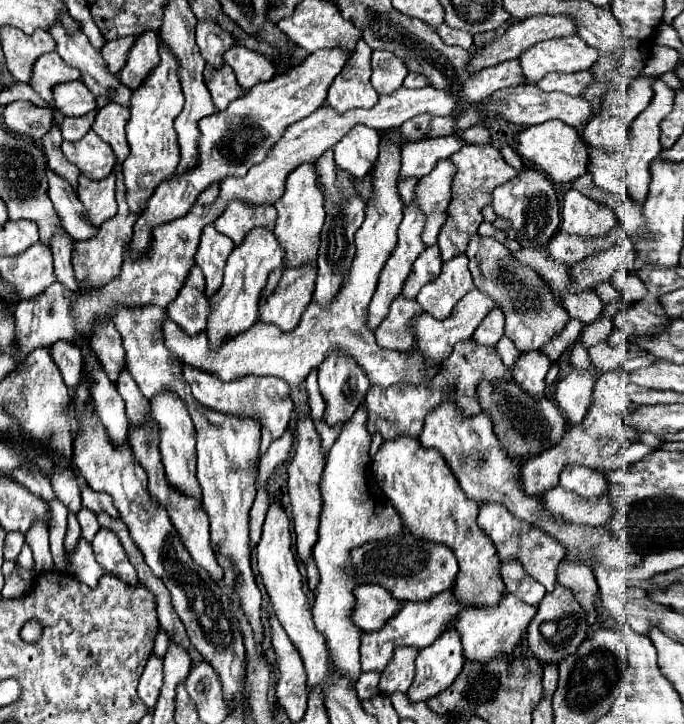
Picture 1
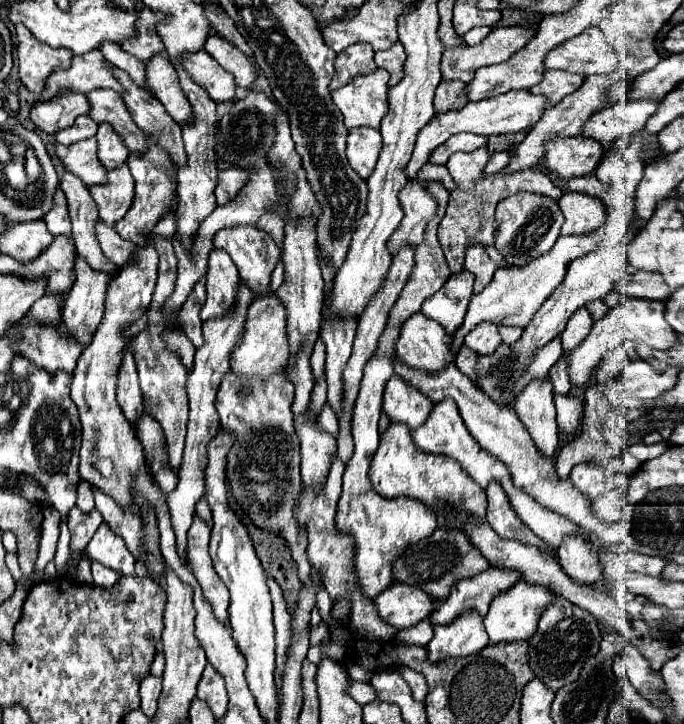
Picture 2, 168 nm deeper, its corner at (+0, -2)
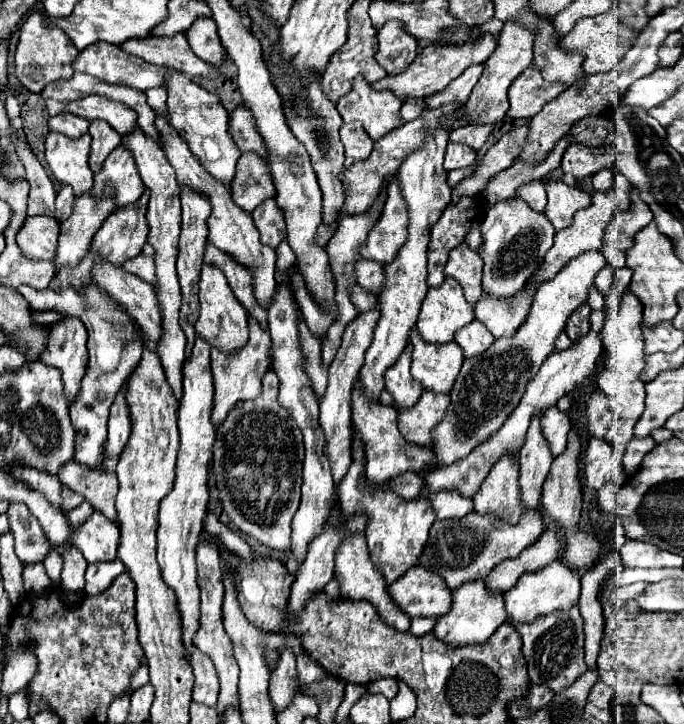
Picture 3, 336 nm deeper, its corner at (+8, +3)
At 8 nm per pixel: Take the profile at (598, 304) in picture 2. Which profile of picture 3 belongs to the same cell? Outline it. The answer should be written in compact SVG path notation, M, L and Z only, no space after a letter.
M581 305L577 311L573 311L571 319L567 321L567 335L573 343L581 339L585 333L589 333L589 315L591 315L589 305Z

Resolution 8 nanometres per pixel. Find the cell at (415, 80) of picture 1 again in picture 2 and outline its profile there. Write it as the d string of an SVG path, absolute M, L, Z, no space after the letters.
M441 80L437 90L435 90L435 98L437 98L437 112L447 112L447 110L459 110L461 104L465 102L461 98L461 90L463 90L463 82L457 80Z

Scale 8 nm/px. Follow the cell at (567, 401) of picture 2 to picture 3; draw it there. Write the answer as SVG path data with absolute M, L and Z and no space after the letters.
M551 407L541 417L541 433L549 443L553 457L561 455L567 445L567 433L571 429L571 419L567 413L561 413L557 407Z

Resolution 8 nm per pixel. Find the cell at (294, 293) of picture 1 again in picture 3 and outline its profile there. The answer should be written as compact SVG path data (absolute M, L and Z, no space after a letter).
M249 317L249 341L243 349L239 349L233 355L225 355L217 349L211 349L211 373L213 373L213 387L215 387L215 397L213 397L213 425L215 429L223 423L225 415L229 409L239 401L239 399L255 399L261 393L261 377L267 373L271 367L269 363L269 347L271 347L271 337L269 331L263 331L255 319Z

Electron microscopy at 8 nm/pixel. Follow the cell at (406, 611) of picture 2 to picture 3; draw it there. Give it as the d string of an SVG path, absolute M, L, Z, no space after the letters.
M413 565L391 583L389 593L409 617L441 617L451 607L451 591L445 587L445 579L421 565Z

